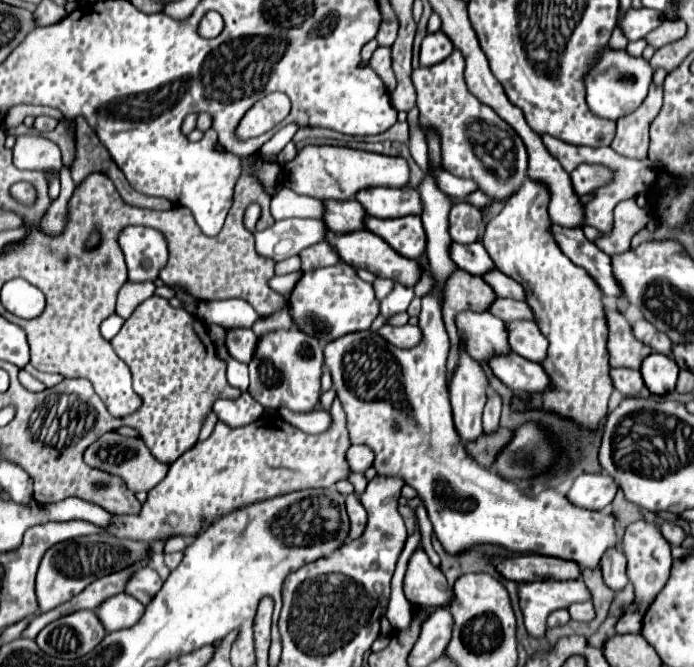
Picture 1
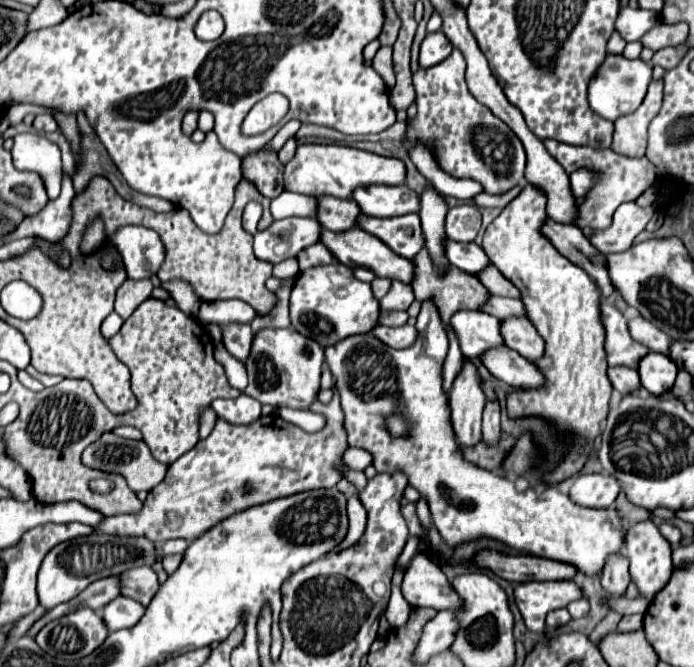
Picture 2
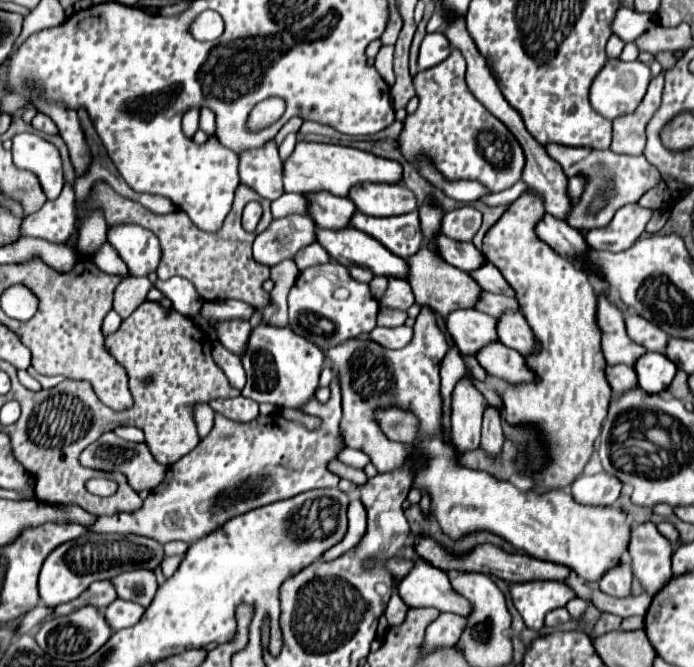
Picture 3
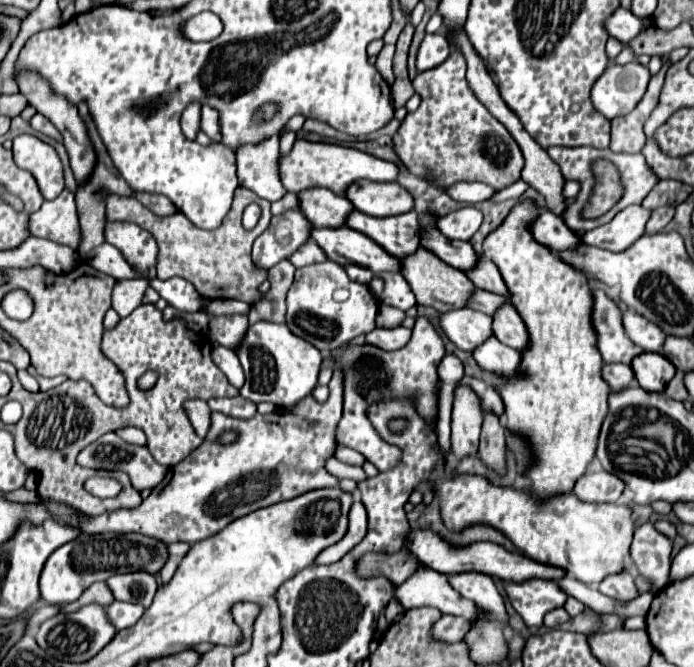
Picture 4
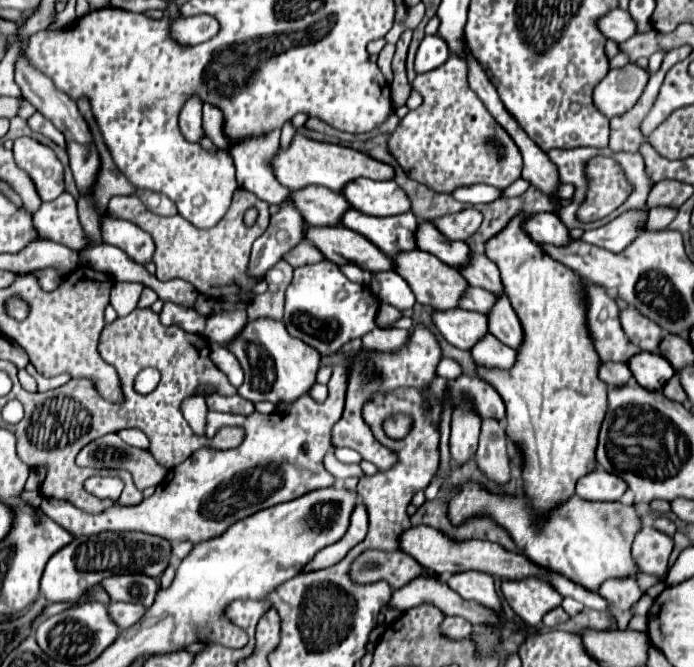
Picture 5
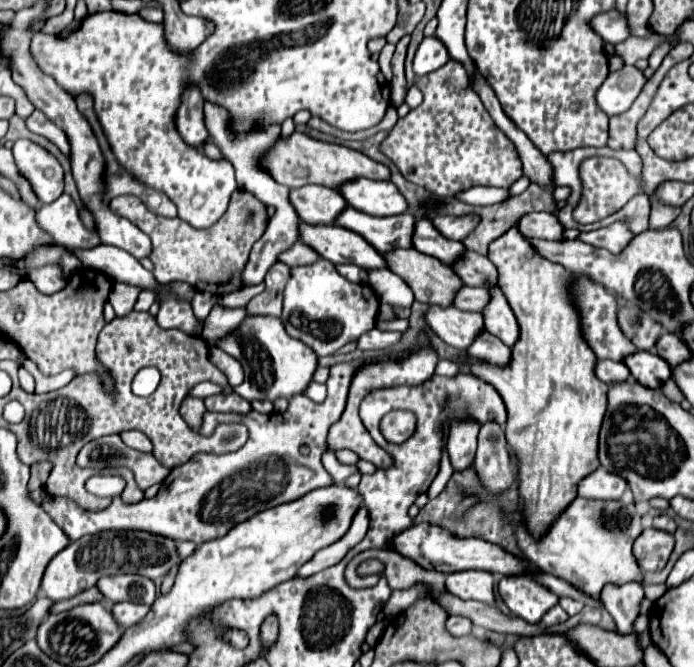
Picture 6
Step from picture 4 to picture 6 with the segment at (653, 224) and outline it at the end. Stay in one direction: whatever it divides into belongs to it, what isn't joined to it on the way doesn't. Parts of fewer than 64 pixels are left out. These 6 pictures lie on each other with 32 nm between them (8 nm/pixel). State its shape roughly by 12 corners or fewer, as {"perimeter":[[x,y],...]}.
{"perimeter":[[654,202],[650,212],[652,230],[668,228],[676,208]]}

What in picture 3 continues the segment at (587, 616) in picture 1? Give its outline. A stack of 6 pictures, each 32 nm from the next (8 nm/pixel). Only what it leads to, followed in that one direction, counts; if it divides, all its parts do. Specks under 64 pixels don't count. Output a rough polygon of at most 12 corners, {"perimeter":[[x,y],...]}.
{"perimeter":[[574,598],[566,604],[572,618],[580,618],[588,608],[586,600]]}

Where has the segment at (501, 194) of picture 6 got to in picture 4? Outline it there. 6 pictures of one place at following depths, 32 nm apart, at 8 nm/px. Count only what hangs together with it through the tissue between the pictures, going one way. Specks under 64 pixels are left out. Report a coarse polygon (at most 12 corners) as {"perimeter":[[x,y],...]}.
{"perimeter":[[458,182],[446,194],[464,204],[492,196],[492,188],[478,182]]}

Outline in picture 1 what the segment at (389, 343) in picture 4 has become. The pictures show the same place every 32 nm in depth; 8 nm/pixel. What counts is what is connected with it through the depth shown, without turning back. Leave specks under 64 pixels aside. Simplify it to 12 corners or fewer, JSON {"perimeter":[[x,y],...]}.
{"perimeter":[[386,324],[378,330],[398,348],[422,342],[422,330],[412,324]]}

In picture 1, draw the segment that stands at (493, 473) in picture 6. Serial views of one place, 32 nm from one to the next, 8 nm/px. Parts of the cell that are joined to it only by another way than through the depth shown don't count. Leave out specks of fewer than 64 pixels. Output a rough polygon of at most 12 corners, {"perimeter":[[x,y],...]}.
{"perimeter":[[498,392],[488,396],[484,408],[484,432],[498,428],[502,398]]}

